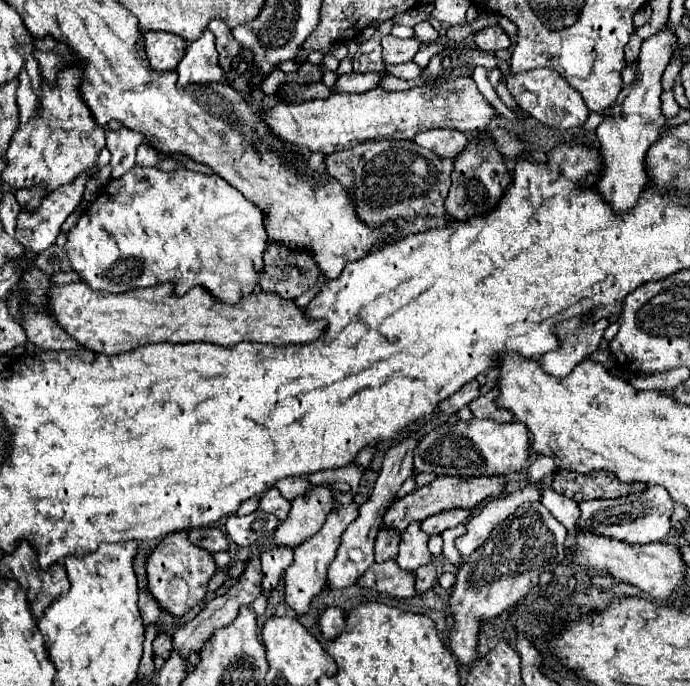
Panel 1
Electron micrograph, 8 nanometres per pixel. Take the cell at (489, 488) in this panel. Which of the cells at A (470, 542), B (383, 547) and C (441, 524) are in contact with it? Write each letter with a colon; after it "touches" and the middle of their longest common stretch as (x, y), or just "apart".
A: touches (494, 497)
B: touches (392, 527)
C: touches (445, 510)

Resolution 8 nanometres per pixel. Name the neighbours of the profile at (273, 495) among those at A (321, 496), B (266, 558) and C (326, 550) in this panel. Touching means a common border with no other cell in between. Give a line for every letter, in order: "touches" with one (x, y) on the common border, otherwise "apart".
A: touches (288, 514)
B: apart
C: apart

